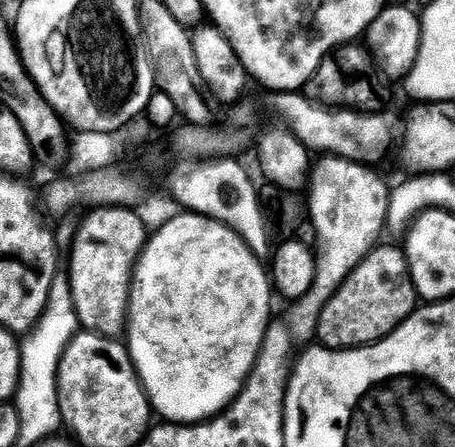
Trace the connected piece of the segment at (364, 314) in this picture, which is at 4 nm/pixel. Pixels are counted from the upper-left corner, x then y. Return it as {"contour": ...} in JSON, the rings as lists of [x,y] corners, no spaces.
{"contour":[[[378,245],[351,275],[345,278],[345,284],[336,291],[323,309],[321,320],[315,332],[320,346],[329,347],[332,351],[348,351],[355,347],[367,347],[388,337],[396,327],[408,321],[409,316],[419,307],[419,296],[413,277],[409,272],[409,257],[404,250],[397,247]]]}

